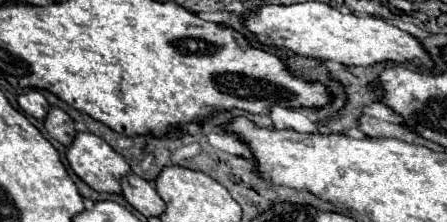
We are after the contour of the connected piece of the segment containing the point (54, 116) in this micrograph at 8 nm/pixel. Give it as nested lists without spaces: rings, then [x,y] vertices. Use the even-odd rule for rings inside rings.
[[[51,107],[47,119],[43,121],[45,123],[45,129],[47,133],[57,139],[59,143],[63,143],[65,147],[69,147],[77,135],[75,131],[75,125],[73,125],[73,119],[63,111],[63,109],[57,109],[57,107]]]

